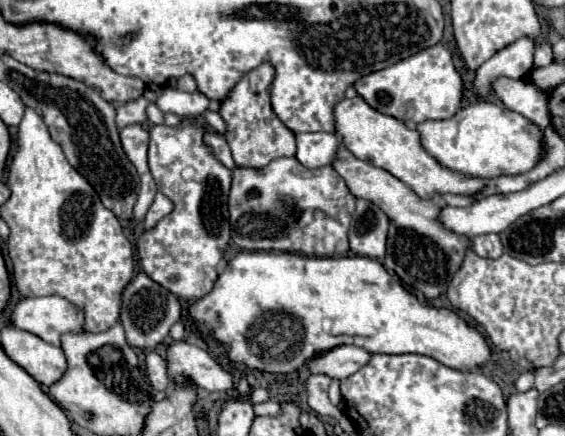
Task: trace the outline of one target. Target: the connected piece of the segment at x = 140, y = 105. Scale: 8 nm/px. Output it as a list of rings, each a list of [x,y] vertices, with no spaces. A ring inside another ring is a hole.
[[[141,96],[139,100],[133,100],[133,102],[127,102],[127,104],[121,104],[117,106],[117,126],[119,128],[125,128],[125,126],[131,126],[131,124],[141,124],[141,126],[147,126],[149,120],[147,120],[147,104],[149,100],[145,96]]]

